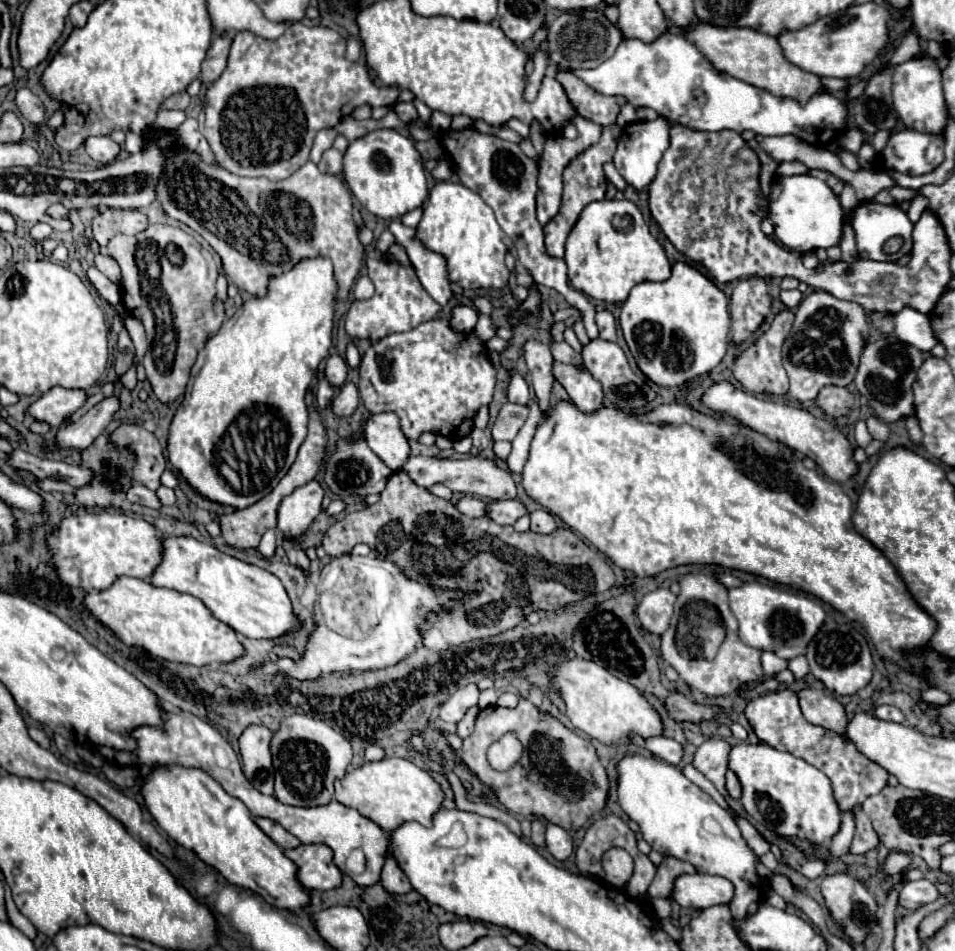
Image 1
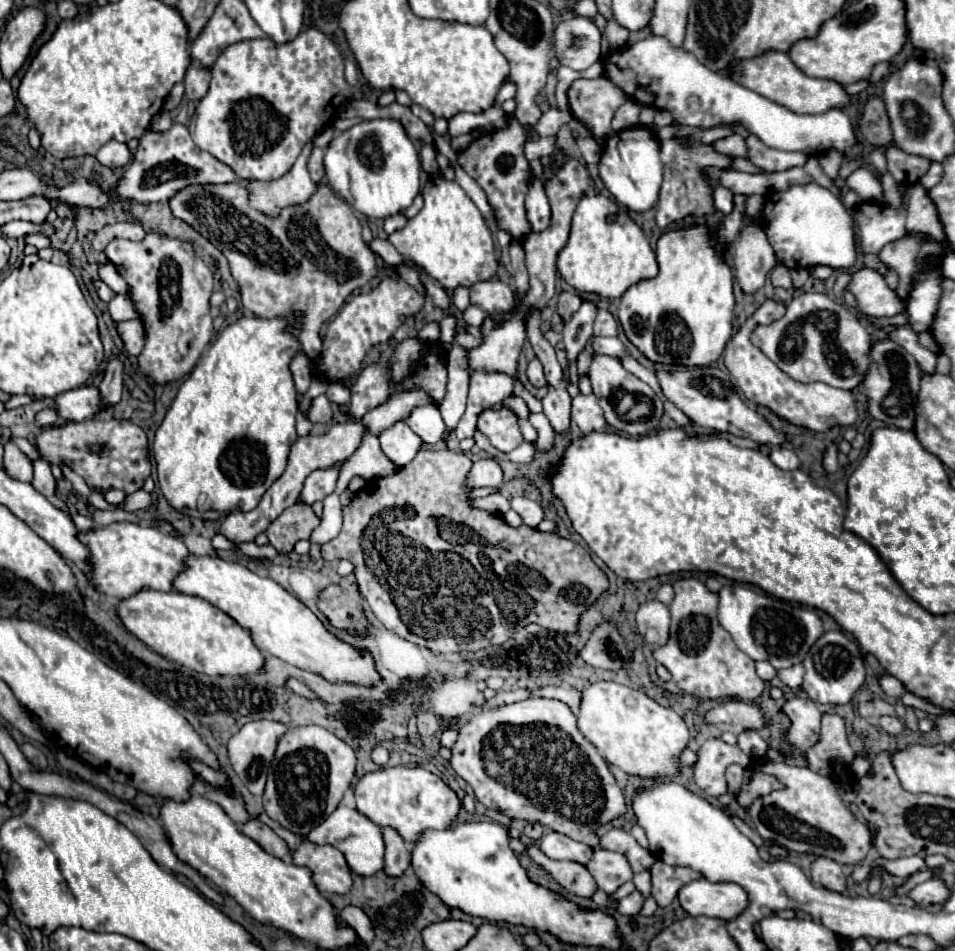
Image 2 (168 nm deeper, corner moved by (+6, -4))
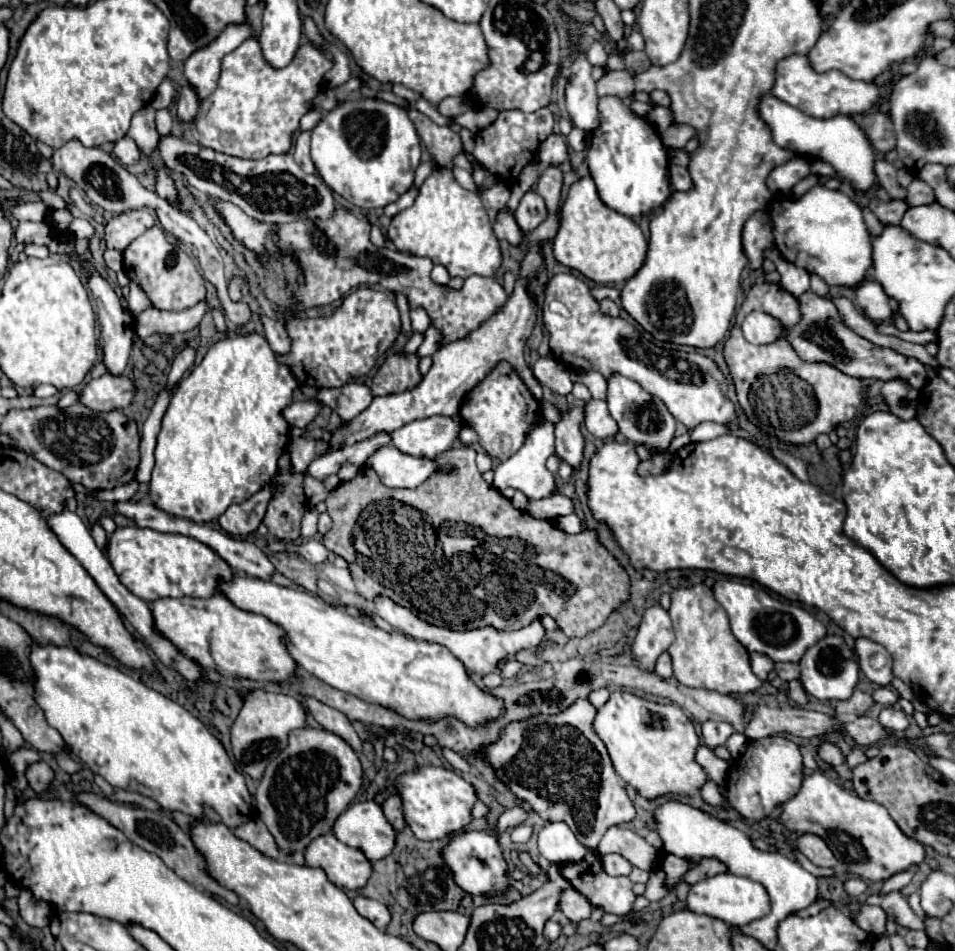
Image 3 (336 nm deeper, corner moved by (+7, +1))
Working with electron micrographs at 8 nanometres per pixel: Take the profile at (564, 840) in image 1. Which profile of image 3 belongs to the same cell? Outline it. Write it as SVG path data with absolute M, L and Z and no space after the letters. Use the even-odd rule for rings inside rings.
M566 823L544 825L538 833L538 849L552 863L576 863L586 853Z

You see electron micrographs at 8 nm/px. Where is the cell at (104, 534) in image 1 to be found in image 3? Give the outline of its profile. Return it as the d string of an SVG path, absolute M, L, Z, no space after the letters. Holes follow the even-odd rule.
M124 527L108 537L108 561L122 585L136 597L152 603L162 597L212 597L222 581L232 581L232 567L208 545L178 533L158 533L152 529Z

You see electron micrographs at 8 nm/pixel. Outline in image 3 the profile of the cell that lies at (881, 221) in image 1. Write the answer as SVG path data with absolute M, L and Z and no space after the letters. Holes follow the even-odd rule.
M872 199L870 201L870 209L874 211L874 215L884 223L894 223L898 225L902 221L902 215L906 211L906 201L890 201L890 203L882 203L880 199Z

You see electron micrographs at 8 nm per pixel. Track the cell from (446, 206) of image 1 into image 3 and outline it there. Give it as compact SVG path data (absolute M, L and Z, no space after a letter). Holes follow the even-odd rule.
M436 167L422 183L412 207L392 217L388 237L398 251L430 257L434 263L444 265L450 277L494 277L502 265L500 241L492 233L492 223L480 197L462 189L452 171L444 167Z

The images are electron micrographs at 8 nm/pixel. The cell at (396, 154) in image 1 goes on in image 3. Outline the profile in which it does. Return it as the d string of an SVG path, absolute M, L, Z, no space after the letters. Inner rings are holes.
M354 97L340 101L332 111L328 111L318 121L310 135L312 135L310 155L320 177L334 193L342 195L356 207L364 209L386 207L390 201L396 201L402 193L406 193L406 189L410 189L414 183L414 171L420 165L422 153L420 137L414 129L414 123L408 117L408 111L398 105L374 97Z

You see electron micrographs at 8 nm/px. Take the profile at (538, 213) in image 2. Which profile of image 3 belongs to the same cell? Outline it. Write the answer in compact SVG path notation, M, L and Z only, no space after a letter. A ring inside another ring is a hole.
M526 191L514 211L514 219L524 235L534 231L546 219L546 205L542 197L538 197L538 193L534 191Z

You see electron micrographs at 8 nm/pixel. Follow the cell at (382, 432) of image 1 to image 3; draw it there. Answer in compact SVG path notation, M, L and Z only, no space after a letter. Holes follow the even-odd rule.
M434 415L422 421L412 421L392 433L392 443L406 455L434 459L440 453L452 449L460 433L460 423L454 417Z

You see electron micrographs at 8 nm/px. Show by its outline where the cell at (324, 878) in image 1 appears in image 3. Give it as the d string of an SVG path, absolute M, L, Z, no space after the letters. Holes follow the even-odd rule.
M334 833L316 837L306 849L306 865L320 867L340 889L362 889L372 875L372 863L360 849L344 845Z

